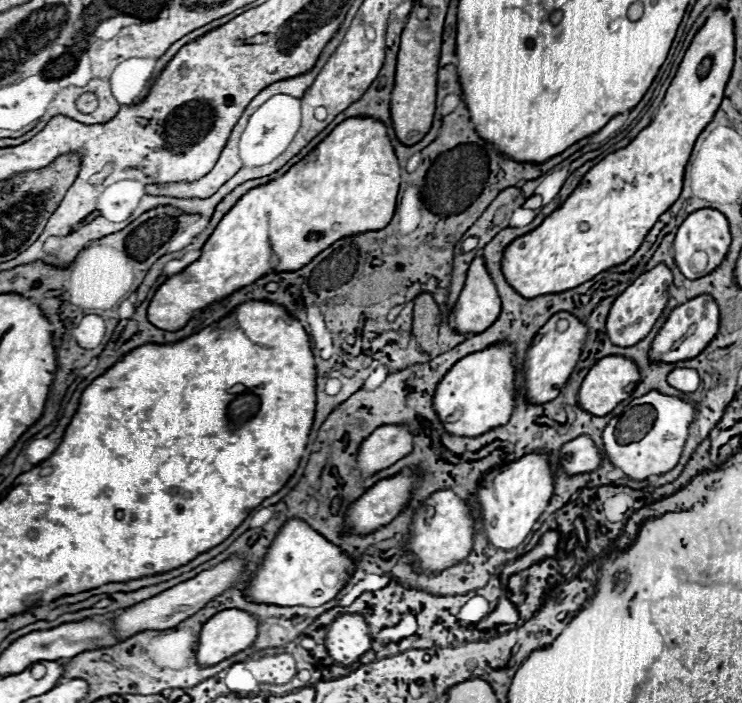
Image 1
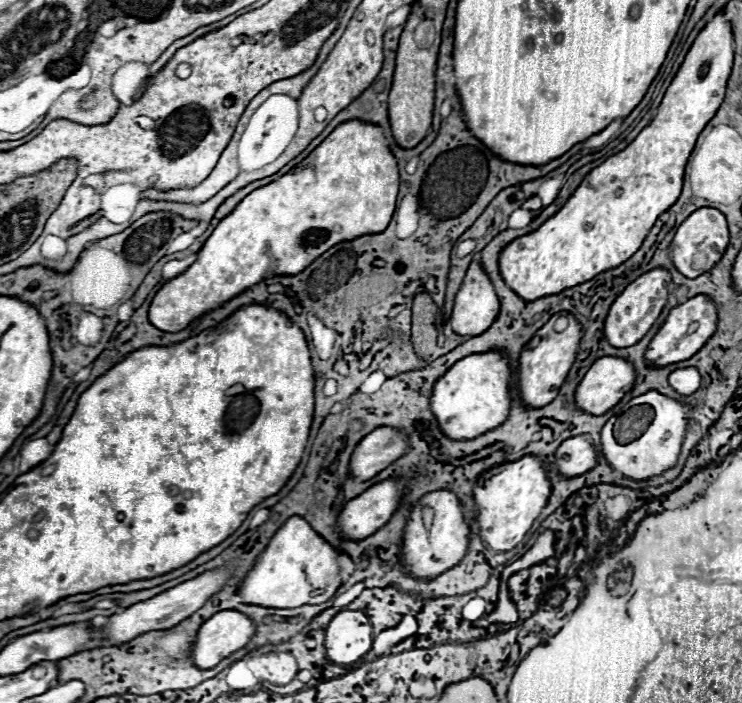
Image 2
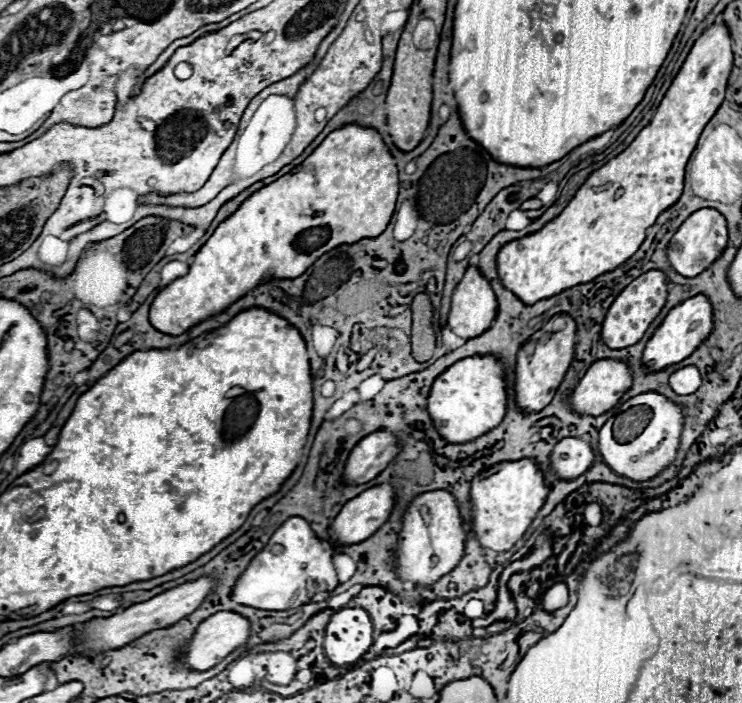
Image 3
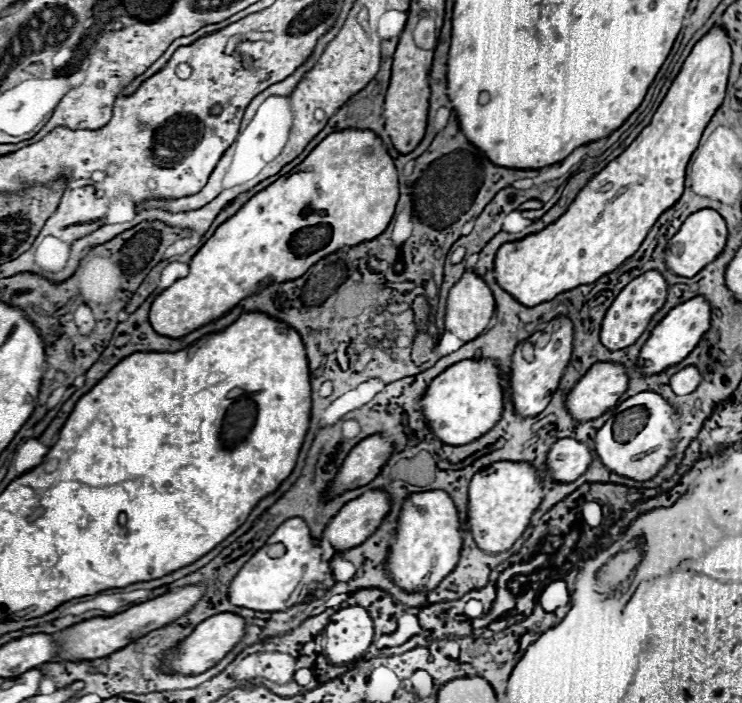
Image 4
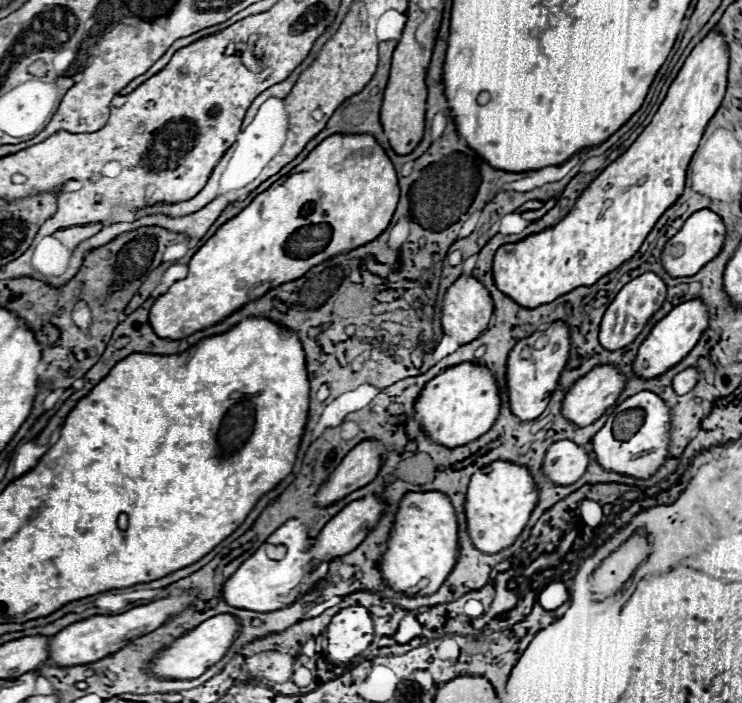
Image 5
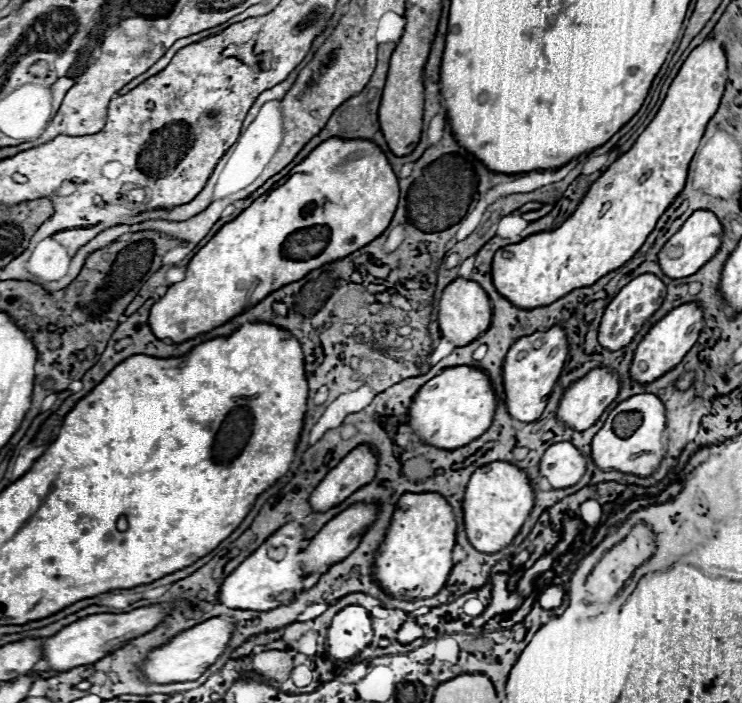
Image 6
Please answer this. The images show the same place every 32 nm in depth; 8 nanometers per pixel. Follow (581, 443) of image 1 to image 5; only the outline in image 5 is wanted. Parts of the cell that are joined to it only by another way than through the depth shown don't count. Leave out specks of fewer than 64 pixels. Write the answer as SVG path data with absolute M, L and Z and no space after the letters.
M558 440L548 448L542 470L556 486L568 486L586 472L588 462L590 456L584 446L572 440Z

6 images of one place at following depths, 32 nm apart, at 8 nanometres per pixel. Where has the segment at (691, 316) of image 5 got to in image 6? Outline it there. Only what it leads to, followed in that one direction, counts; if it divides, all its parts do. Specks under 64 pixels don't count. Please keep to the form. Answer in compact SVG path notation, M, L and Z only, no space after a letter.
M688 302L682 304L674 310L670 310L660 322L656 322L650 332L644 336L644 340L638 344L634 360L630 364L630 376L636 378L638 382L652 382L672 370L686 354L688 350L696 344L702 328L704 328L704 310L698 302Z

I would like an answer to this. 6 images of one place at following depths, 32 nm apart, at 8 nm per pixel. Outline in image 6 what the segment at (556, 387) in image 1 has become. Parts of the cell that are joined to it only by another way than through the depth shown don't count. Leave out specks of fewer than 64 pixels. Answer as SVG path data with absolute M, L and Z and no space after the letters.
M552 326L546 332L536 332L516 340L504 360L504 392L510 416L522 422L534 422L546 408L546 400L562 372L568 356L568 340L562 326Z

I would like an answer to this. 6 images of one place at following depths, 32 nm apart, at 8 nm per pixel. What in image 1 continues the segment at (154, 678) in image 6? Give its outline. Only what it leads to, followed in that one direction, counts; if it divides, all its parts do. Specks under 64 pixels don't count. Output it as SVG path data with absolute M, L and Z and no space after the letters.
M232 608L214 614L202 628L198 640L198 662L214 666L246 648L258 638L258 620L254 614Z

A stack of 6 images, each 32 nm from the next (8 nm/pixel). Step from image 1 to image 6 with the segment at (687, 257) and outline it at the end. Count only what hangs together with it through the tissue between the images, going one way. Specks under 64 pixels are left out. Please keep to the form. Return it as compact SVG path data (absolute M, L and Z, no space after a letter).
M696 210L682 224L682 228L664 244L664 248L660 250L658 258L660 258L662 272L666 276L670 276L670 278L684 278L684 276L696 274L696 270L700 270L700 266L704 266L720 250L722 234L724 234L724 228L722 228L718 216L714 212L710 212L710 210Z

